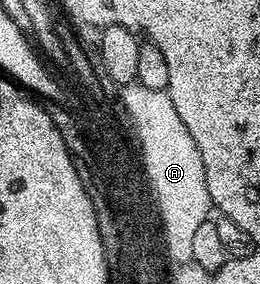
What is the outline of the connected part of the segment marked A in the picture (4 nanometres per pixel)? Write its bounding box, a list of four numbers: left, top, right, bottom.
[119,82,212,262]

